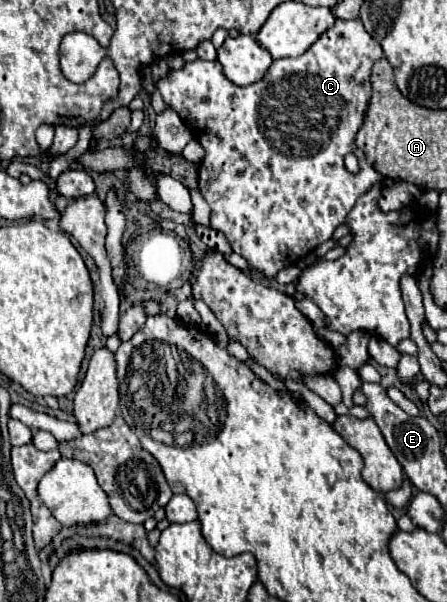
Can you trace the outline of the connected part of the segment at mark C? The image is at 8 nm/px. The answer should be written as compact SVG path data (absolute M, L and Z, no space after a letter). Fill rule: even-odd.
M335 18L335 24L305 54L275 60L265 78L255 84L237 86L225 78L217 60L205 62L201 58L179 70L169 68L167 76L159 78L157 90L165 106L179 114L205 150L199 166L199 190L211 208L211 226L221 230L233 252L241 254L249 268L261 272L263 278L275 278L279 270L313 254L345 222L357 198L383 182L383 176L365 162L363 152L355 146L355 134L365 120L371 98L371 68L379 58L383 58L383 50L365 32L359 18ZM349 152L359 160L357 174L347 172L343 164Z

